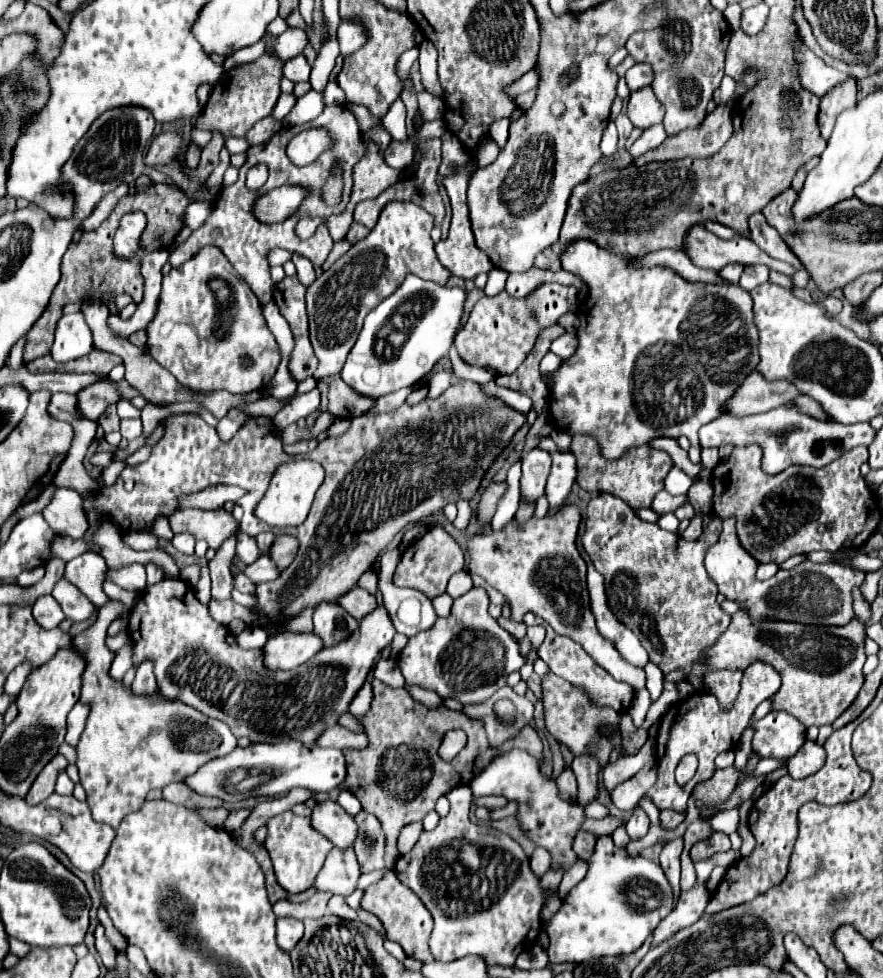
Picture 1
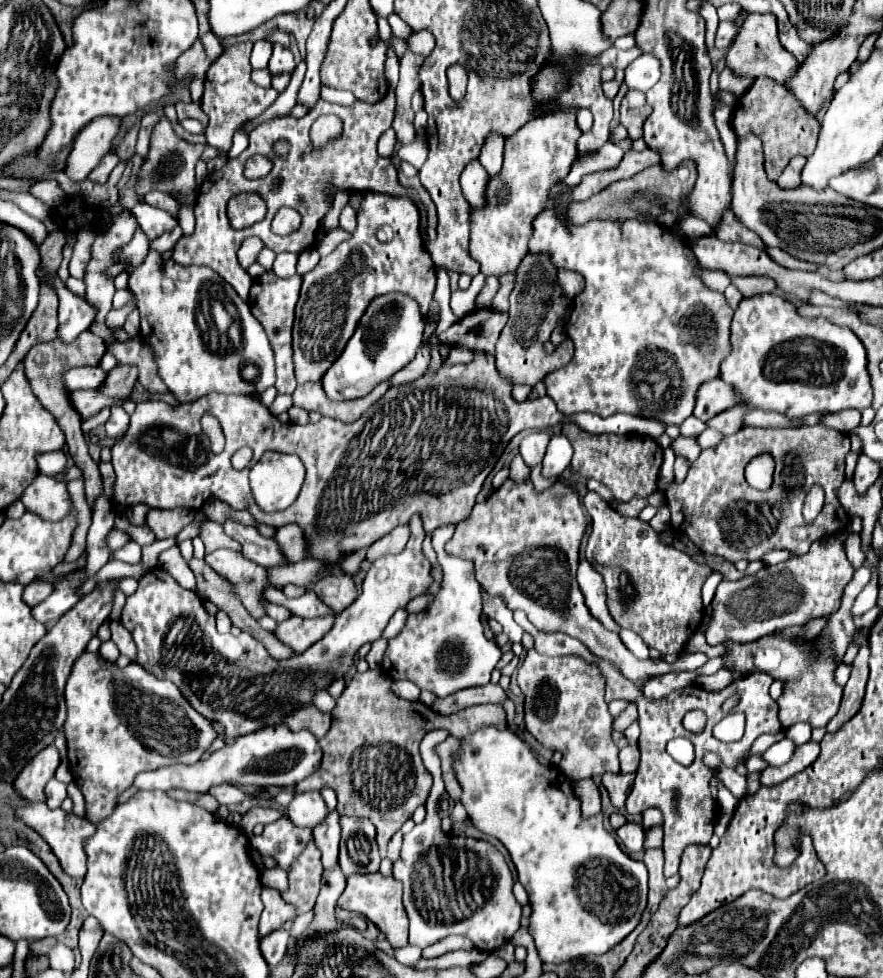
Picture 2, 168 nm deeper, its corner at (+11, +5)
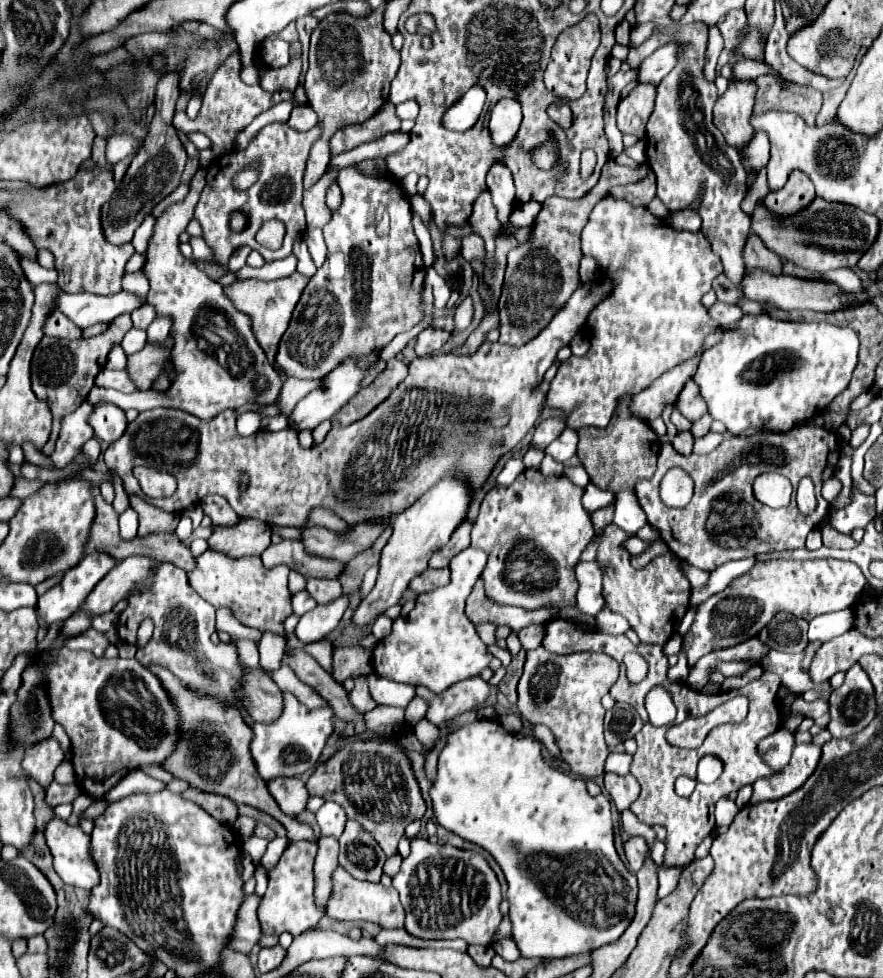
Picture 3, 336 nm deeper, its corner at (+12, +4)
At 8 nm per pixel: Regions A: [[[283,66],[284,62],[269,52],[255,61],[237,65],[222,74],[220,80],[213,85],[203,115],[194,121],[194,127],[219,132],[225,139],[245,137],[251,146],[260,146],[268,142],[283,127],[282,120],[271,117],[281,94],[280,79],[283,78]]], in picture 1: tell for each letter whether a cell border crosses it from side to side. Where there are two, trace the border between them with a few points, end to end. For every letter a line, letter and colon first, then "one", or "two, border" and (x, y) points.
A: two, border (270, 116), (268, 115), (258, 120), (247, 131), (245, 136)

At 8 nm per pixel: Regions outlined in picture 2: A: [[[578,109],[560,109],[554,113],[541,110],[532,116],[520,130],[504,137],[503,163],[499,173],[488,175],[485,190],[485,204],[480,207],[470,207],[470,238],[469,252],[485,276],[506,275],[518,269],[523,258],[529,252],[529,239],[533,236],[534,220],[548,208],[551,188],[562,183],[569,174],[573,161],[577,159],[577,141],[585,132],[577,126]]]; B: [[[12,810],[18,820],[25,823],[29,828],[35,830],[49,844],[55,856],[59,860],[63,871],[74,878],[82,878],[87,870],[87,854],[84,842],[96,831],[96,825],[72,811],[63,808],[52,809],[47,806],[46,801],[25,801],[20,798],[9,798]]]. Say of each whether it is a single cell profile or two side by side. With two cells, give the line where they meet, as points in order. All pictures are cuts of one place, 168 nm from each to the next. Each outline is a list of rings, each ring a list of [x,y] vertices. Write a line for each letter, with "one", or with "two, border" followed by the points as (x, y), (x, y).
A: one
B: one

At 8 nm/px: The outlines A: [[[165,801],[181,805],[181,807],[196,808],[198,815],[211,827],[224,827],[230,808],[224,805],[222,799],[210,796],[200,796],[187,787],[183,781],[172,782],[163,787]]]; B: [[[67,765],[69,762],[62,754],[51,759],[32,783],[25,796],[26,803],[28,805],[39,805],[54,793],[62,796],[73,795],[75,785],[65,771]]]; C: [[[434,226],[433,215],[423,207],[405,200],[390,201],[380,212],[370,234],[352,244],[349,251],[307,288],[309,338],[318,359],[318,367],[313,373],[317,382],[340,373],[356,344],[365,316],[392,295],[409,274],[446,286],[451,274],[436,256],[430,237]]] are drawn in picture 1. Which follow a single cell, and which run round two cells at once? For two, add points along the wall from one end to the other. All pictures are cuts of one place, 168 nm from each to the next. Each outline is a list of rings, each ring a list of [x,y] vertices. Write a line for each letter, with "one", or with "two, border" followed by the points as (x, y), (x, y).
A: two, border (223, 805), (215, 808), (196, 808)
B: two, border (64, 770), (56, 777), (54, 783), (55, 792)
C: one

